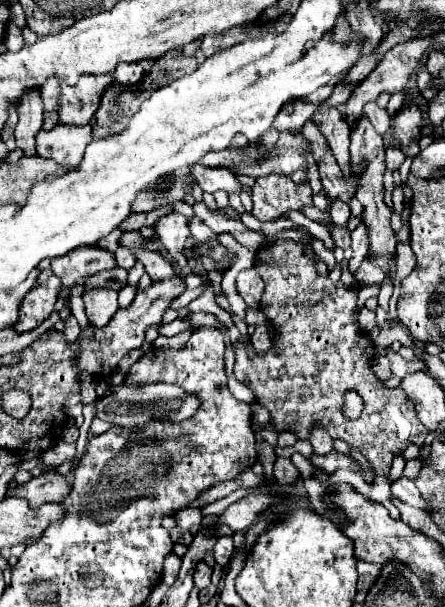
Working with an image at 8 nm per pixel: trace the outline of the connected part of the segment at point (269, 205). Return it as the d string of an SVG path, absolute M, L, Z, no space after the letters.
M279 174L259 176L255 186L251 188L251 214L261 222L269 222L291 210L303 210L305 206L313 206L311 196L313 192L309 184L295 184L287 176Z

